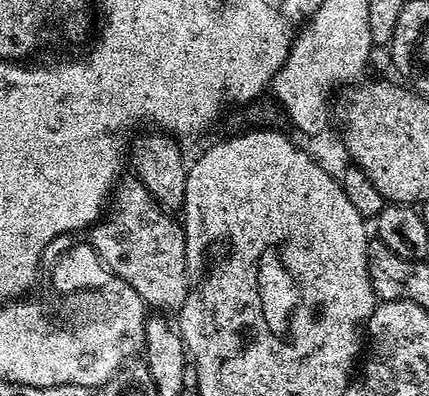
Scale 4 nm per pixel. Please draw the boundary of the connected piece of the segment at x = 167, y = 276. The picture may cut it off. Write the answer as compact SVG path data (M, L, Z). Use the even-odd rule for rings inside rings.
M129 177L128 180L125 178L123 181L117 182L111 196L110 202L104 212L103 215L100 216L99 219L96 220L95 223L92 224L90 230L86 235L86 242L93 247L96 251L98 257L105 264L108 271L111 272L113 276L116 275L121 279L125 284L123 285L127 290L133 291L134 293L138 293L138 297L142 297L142 301L152 309L155 309L160 313L169 313L168 311L175 312L181 305L184 304L184 299L188 295L188 262L186 261L186 245L184 244L184 229L183 226L179 222L176 223L171 214L165 212L164 208L160 206L160 204L154 201L154 197L146 188L141 185L140 180L135 177Z

